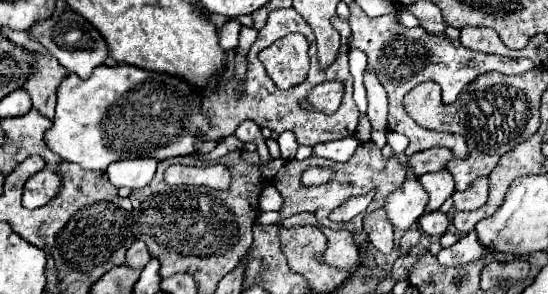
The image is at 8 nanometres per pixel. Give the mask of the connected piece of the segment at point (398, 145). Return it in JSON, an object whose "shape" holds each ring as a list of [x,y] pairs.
{"shape":[[[388,131],[388,133],[386,133],[386,139],[388,139],[388,145],[394,149],[394,153],[396,153],[396,155],[404,153],[404,149],[408,147],[408,139],[406,139],[404,135],[400,135],[400,133]]]}

